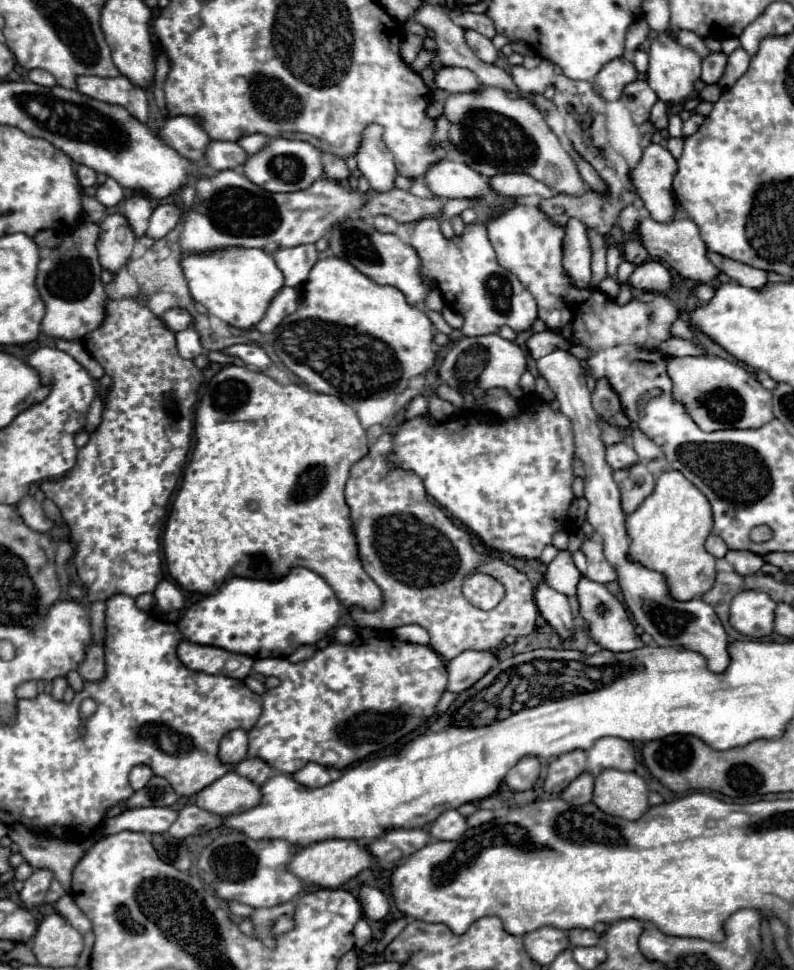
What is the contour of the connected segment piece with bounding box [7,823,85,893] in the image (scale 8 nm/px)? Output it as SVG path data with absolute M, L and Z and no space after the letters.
M21 823L9 827L9 833L13 843L19 845L19 851L23 859L33 869L49 869L55 879L65 887L65 893L71 893L71 873L73 867L81 861L85 851L71 841L61 839L49 839L43 835L35 835L27 831Z

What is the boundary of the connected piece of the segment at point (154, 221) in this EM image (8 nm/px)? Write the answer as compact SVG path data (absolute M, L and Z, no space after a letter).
M163 203L159 205L151 219L149 219L149 229L147 229L147 235L153 237L153 239L161 239L165 237L171 229L175 229L181 221L181 207L175 205L175 203Z

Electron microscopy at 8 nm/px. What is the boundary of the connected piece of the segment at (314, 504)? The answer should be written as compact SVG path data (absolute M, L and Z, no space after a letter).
M227 365L201 397L195 411L195 435L197 447L163 533L167 569L183 589L209 595L233 577L277 581L295 567L307 567L331 585L341 605L381 609L383 593L361 565L343 495L349 465L367 453L367 435L351 405L303 385L281 385L261 371Z

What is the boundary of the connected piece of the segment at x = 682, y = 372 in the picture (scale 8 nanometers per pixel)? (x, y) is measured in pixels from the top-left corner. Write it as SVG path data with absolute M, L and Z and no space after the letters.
M711 355L669 357L667 375L673 381L673 401L681 403L701 431L757 429L773 419L771 391L767 391L745 367Z

